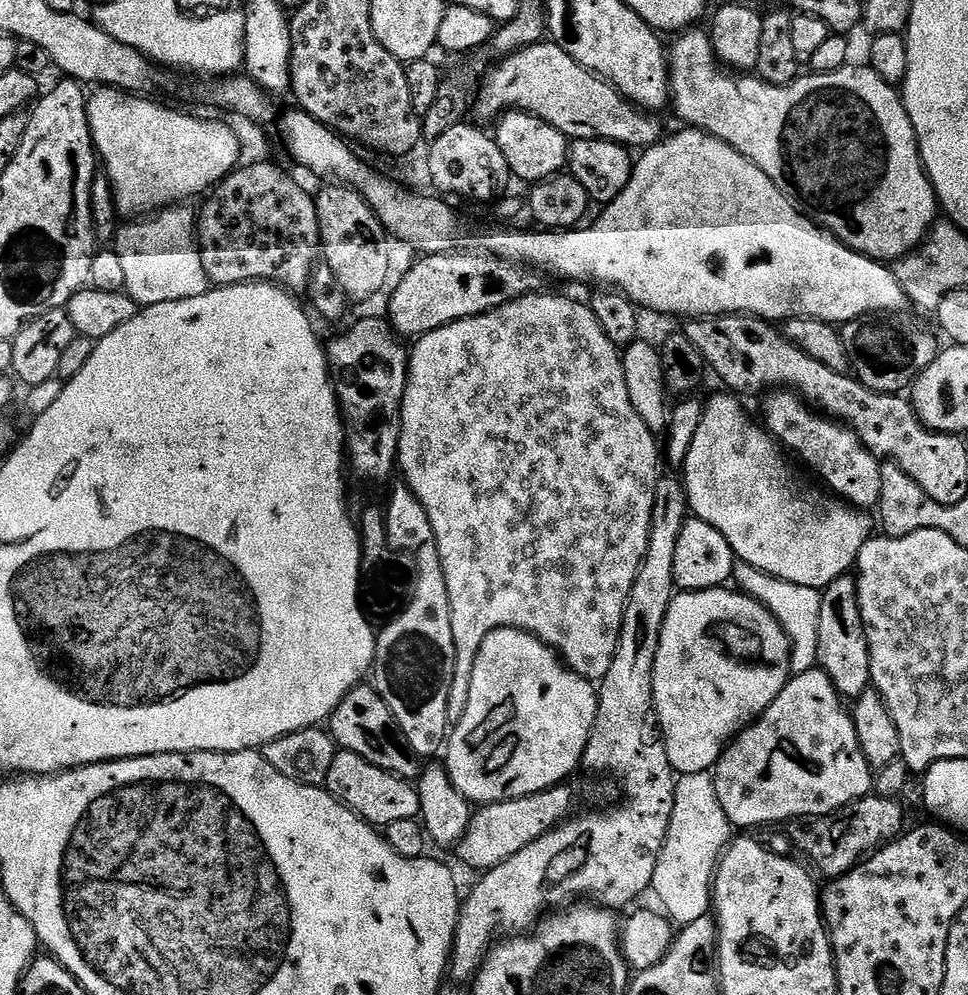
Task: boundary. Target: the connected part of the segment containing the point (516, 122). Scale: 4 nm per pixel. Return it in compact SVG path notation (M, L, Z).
M508 110L499 117L500 129L494 132L494 139L506 154L513 177L517 181L525 180L528 186L535 186L551 180L563 173L570 164L570 140L554 126L533 116L531 112Z

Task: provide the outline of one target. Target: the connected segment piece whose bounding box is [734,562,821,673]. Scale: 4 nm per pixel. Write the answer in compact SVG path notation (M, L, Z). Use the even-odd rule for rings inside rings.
M743 562L737 563L734 569L735 583L740 583L752 599L771 612L772 617L783 626L788 635L788 643L792 645L792 672L809 672L817 667L816 651L818 650L818 622L820 621L821 593L810 586L798 586L794 582L786 582L765 572L759 572Z

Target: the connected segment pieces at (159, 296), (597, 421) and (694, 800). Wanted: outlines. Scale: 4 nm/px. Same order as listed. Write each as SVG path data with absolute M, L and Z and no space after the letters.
M169 206L147 218L128 222L116 236L114 251L121 259L125 286L123 291L136 300L137 305L147 306L162 302L178 302L186 298L198 298L210 290L210 281L200 257L198 247L198 216L188 206Z
M525 294L516 300L509 300L501 308L494 308L491 312L484 312L481 316L468 316L465 320L455 320L453 324L448 324L444 328L439 328L428 333L427 336L419 337L420 344L410 356L410 376L416 380L440 380L444 372L448 376L456 376L456 385L449 390L449 400L441 408L411 408L403 409L400 416L400 446L398 449L398 468L404 476L403 483L407 484L408 489L420 499L426 514L430 518L430 526L434 530L436 539L436 549L442 562L444 571L444 581L448 587L448 598L452 601L452 610L455 615L452 618L452 629L456 639L457 653L467 654L475 653L480 647L491 629L494 628L521 628L523 632L530 632L538 640L543 640L549 648L555 650L562 657L563 663L572 671L577 672L579 676L585 676L587 680L599 682L603 680L604 675L610 670L610 662L616 653L616 647L620 641L620 627L624 624L624 612L628 609L628 597L632 595L632 587L636 581L636 575L640 573L640 566L644 562L644 555L648 550L650 542L650 530L652 529L652 515L656 505L656 482L658 473L656 473L656 463L662 460L662 452L656 449L656 440L652 437L653 429L639 416L630 402L630 394L626 390L626 378L624 377L624 361L618 348L612 344L610 338L603 332L598 318L592 312L587 303L579 304L576 300L567 300L564 296L536 296L537 294Z
M683 773L676 781L674 814L670 814L670 826L658 854L658 866L654 870L651 887L651 891L656 892L660 899L659 907L673 925L698 922L698 918L709 915L712 906L712 877L733 836L734 825L728 821L726 810L722 810L722 802L718 802L713 773Z

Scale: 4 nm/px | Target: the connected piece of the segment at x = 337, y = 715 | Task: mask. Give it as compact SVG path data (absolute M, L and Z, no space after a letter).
M364 682L350 689L346 698L342 698L340 705L332 711L331 724L330 735L335 740L337 749L358 754L366 758L366 762L402 780L412 782L419 777L422 771L421 761L408 744L407 738L400 733L389 701L383 700L371 683Z

